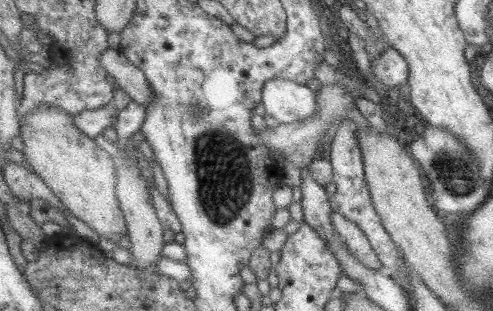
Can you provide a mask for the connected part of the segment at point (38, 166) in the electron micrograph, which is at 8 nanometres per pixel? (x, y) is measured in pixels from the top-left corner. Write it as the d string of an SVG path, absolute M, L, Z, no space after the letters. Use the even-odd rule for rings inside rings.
M37 105L33 110L24 114L21 118L20 135L23 141L25 161L33 169L49 189L62 204L77 217L83 221L89 228L97 232L101 239L119 241L119 238L128 236L128 227L124 218L123 211L119 207L117 199L117 168L114 157L105 149L99 147L94 139L89 138L74 123L74 116L67 111L61 110L51 105Z

